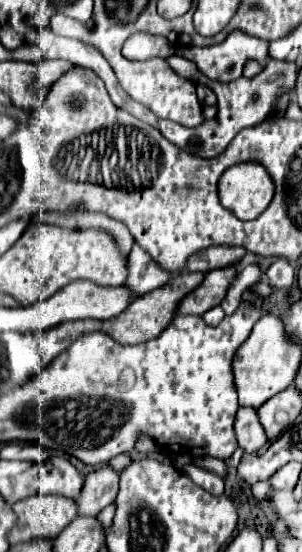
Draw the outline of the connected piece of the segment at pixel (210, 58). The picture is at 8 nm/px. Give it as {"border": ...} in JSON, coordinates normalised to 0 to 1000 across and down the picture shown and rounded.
{"border":[[[768,58],[735,80],[715,83],[583,87],[583,101],[642,112],[649,123],[695,145],[748,152],[795,138],[815,109],[841,105],[854,112],[874,112],[887,105],[887,76],[801,58]]]}

